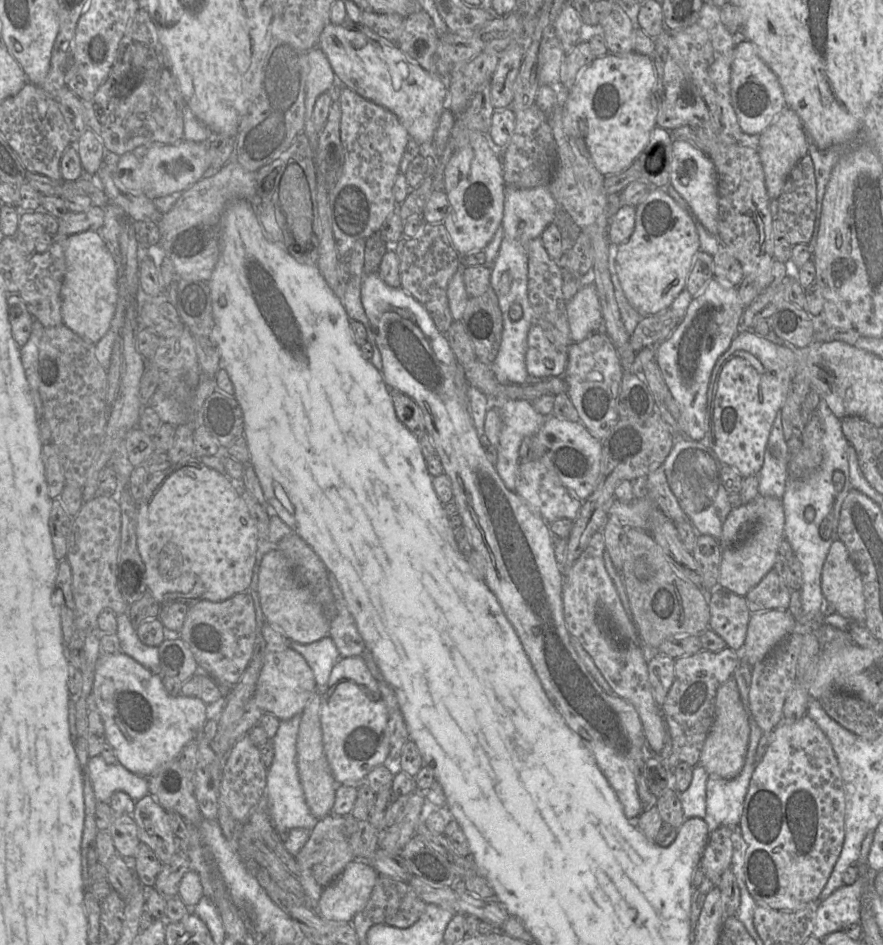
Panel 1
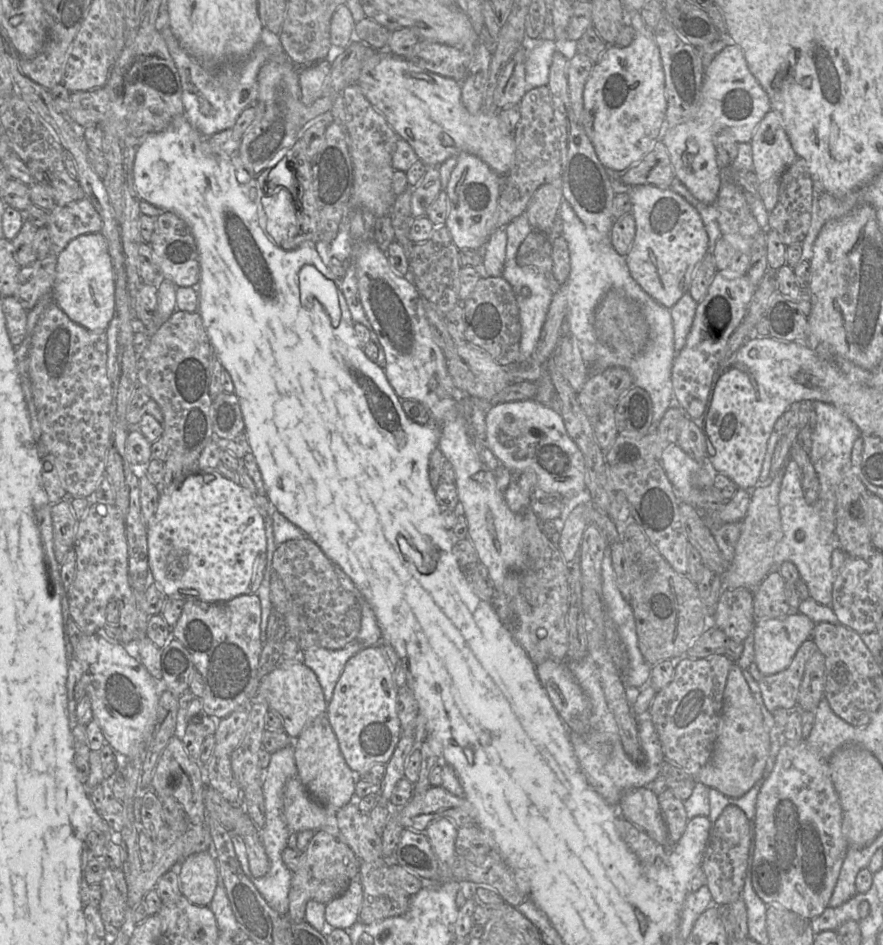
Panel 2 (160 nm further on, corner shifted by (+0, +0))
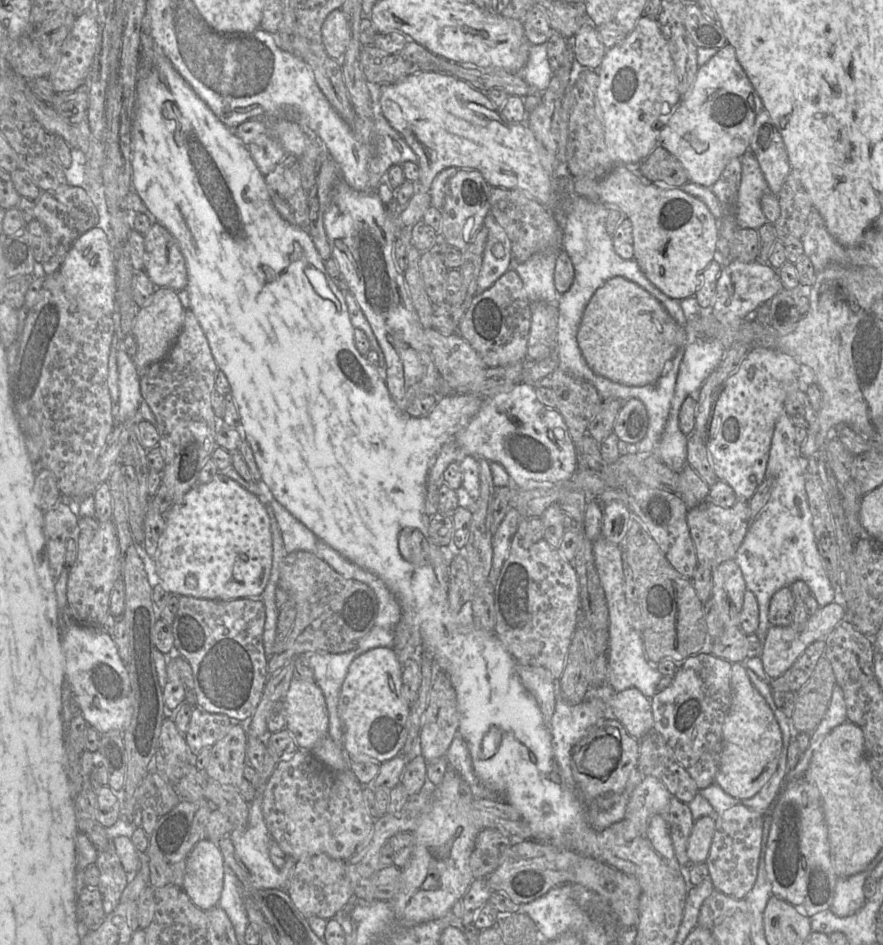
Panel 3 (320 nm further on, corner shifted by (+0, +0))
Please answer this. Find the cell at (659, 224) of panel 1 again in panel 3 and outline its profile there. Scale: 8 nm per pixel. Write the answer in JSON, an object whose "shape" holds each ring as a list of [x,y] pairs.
{"shape":[[[616,164],[598,181],[599,202],[619,209],[632,223],[633,259],[647,279],[668,297],[681,301],[695,295],[703,271],[714,260],[718,240],[718,221],[700,199],[681,188],[661,188],[655,184],[644,184],[625,165]]]}

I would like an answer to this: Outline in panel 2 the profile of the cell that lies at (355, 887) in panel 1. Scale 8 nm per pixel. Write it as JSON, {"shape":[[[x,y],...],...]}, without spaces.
{"shape":[[[359,877],[354,878],[347,890],[325,906],[325,920],[329,928],[348,929],[359,919],[363,902],[363,888]]]}

